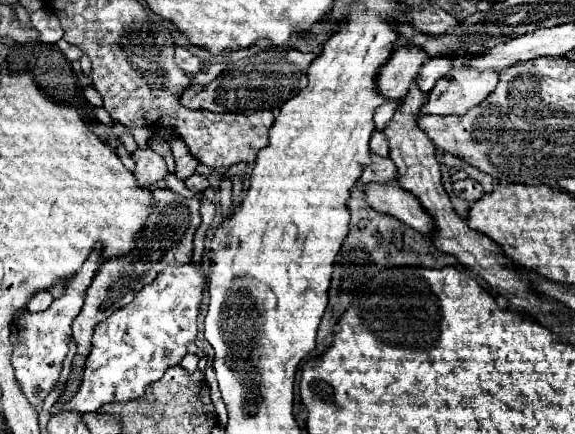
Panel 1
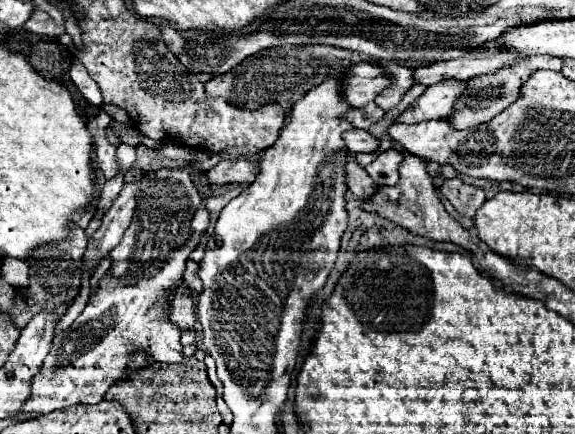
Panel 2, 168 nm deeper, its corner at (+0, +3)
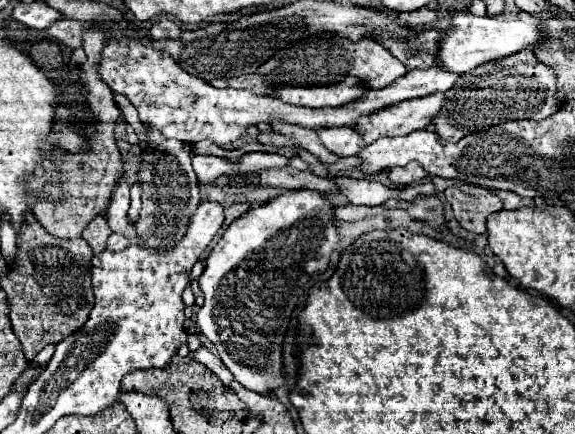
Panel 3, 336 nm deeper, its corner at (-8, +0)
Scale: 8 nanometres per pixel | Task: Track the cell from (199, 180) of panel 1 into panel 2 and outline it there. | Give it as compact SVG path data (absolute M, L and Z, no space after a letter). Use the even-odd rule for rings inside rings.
M223 159L213 169L209 169L205 175L209 175L209 183L251 183L257 175L255 161L249 159Z

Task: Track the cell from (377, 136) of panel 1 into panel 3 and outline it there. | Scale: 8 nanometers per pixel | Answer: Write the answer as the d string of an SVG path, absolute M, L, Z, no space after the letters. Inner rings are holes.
M351 126L321 128L321 130L317 130L317 134L319 134L321 144L323 144L329 152L333 152L333 154L337 154L337 156L341 156L341 158L353 156L353 154L357 154L359 148L361 148L361 136L359 136Z

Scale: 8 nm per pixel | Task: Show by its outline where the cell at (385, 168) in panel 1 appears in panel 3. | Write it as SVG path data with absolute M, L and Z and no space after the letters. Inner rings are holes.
M409 162L403 168L395 168L389 170L389 180L397 186L409 186L409 184L417 184L419 180L423 180L427 176L427 172L417 164L417 162Z

